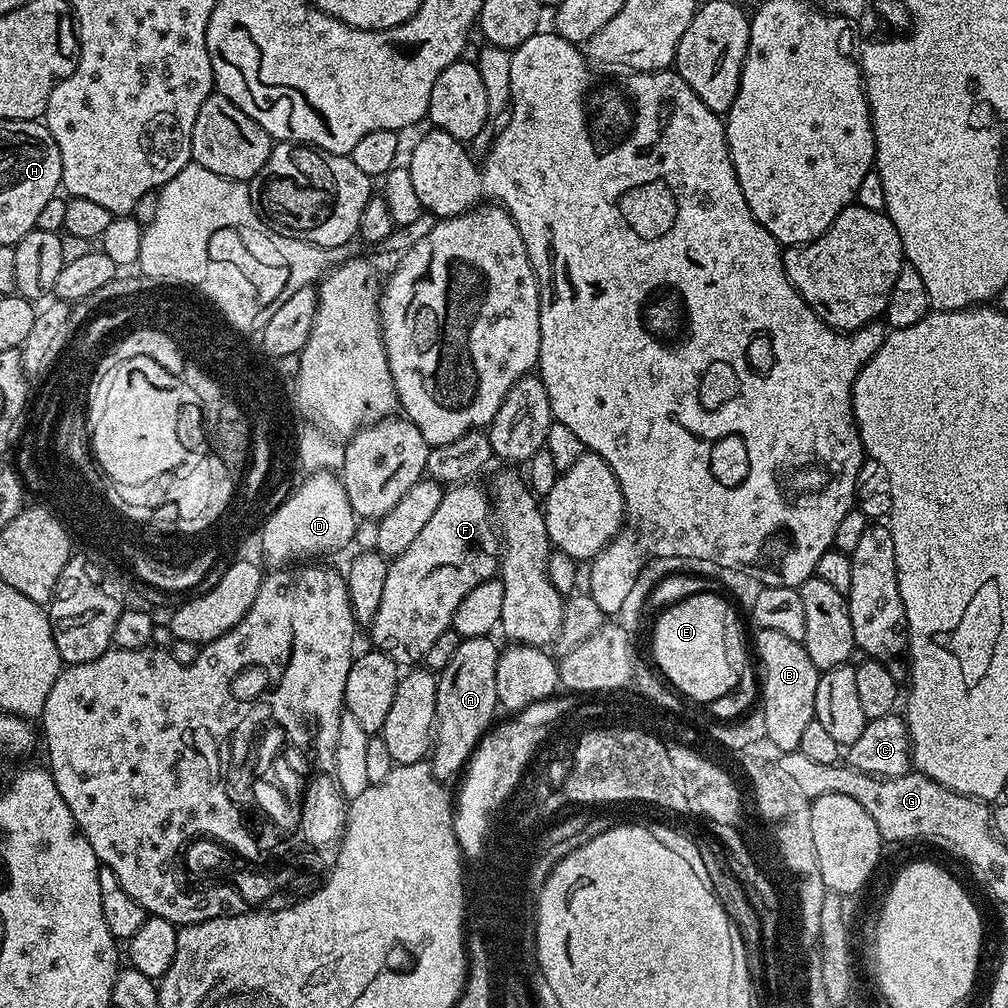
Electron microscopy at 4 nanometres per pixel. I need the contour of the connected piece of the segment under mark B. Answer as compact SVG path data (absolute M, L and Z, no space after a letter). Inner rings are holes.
M759 629L756 636L756 656L760 659L760 680L764 685L760 692L764 695L762 709L766 718L767 743L772 743L777 748L777 753L797 751L802 742L802 734L806 726L810 726L816 714L814 706L814 694L818 694L818 682L821 671L810 662L810 654L806 654L803 643L794 638L786 638L786 634L778 634L778 630Z

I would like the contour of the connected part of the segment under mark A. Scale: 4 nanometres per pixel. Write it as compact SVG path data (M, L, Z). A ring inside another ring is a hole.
M491 635L461 639L458 650L454 650L454 658L450 658L450 662L446 662L446 666L438 674L436 723L434 725L434 743L430 748L430 763L433 774L445 782L451 781L451 776L459 777L463 773L469 758L472 757L473 750L476 749L476 743L488 733L489 728L497 719L496 667L502 648L501 645L496 645L492 639Z

